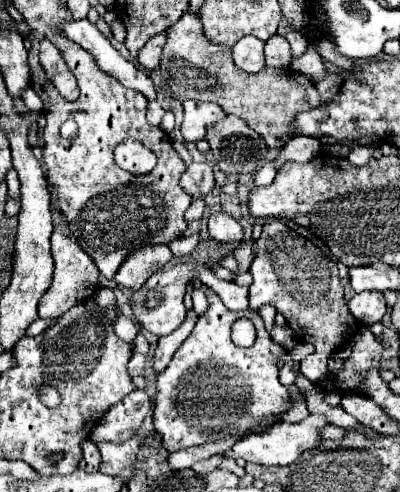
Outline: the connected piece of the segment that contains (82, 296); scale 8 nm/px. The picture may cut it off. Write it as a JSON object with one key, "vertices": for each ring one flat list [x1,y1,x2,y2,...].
{"vertices":[[56,218,56,226,52,232,52,257,54,260,54,273,52,283,46,293,42,296,38,305,38,317,40,319,58,318,66,310,70,310,74,304,80,304,96,294,100,284,98,270,92,262,92,258,76,244,76,240,70,236,64,220]]}

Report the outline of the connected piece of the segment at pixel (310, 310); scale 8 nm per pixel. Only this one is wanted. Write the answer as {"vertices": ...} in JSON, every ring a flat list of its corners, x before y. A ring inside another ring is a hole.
{"vertices":[[276,220,266,222,262,236,254,242,250,274,254,278,250,286,250,308,258,310,262,304,276,306,276,310,286,316,286,324,296,334,298,342,310,342,316,348,312,358,300,362,300,372,312,382,324,380,328,376,326,364,330,354,342,348,358,330,358,322,354,322,344,300,336,262,332,262,310,240]]}

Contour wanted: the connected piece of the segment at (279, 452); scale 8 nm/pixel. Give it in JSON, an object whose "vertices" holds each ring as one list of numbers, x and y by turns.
{"vertices":[[308,416,306,420,302,422,296,422,296,424,290,424,290,422,280,422,280,424,272,424,272,428,266,428,264,432,260,434,248,434,244,438,240,438,228,452,222,452,222,454,216,454,208,460,202,460,202,462,196,462,192,466,192,470,198,474,198,476,204,476,212,470,218,468,218,464,224,460,224,458,232,458,232,460,246,460,246,462,256,462,256,464,262,464,262,466,288,466,292,464,304,450,310,450,314,448,322,438,318,434,318,428,322,428,326,422,324,416]]}

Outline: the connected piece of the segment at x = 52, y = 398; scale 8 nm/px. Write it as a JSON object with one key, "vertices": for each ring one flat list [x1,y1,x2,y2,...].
{"vertices":[[47,384,38,386,39,398,48,407,56,407,61,403,61,396,58,391]]}

